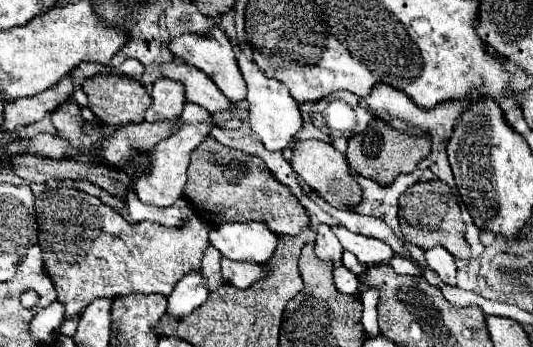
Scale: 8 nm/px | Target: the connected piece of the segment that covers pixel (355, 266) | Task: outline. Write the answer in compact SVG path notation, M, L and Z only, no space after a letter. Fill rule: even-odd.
M344 251L342 253L344 257L342 257L342 265L346 267L346 269L350 269L350 271L354 271L356 275L364 275L364 269L362 269L362 265L356 261L356 257L352 255L352 253L348 253L348 251Z

